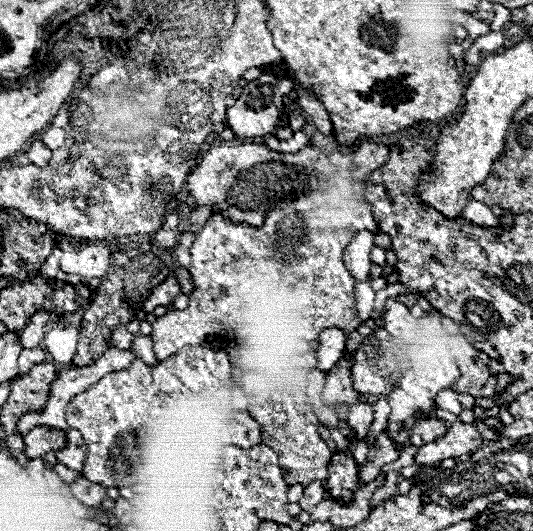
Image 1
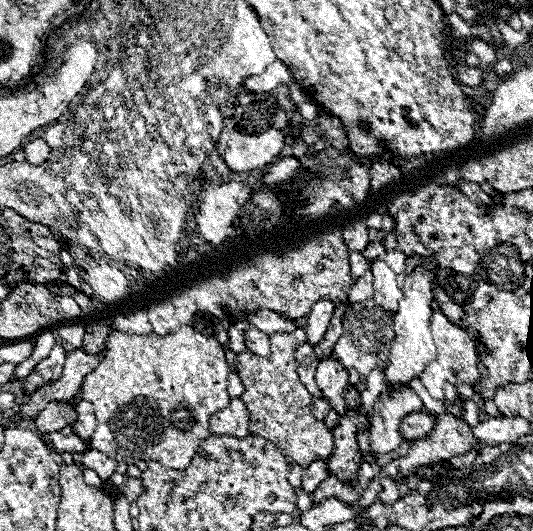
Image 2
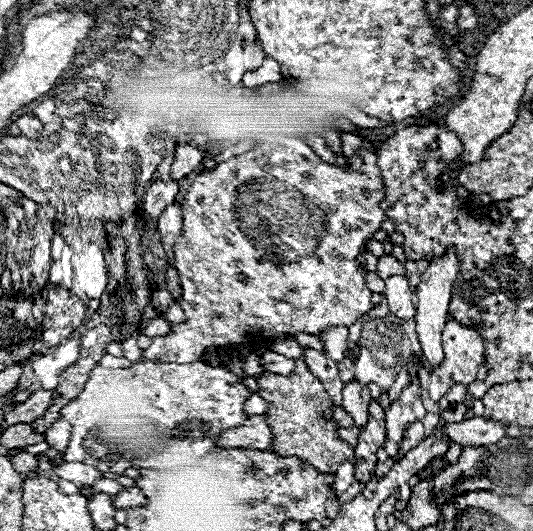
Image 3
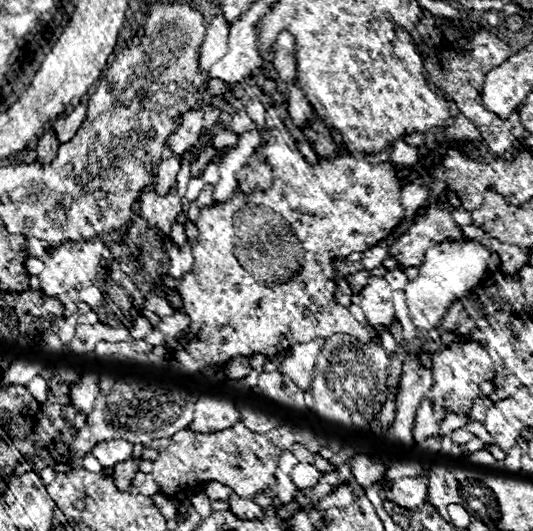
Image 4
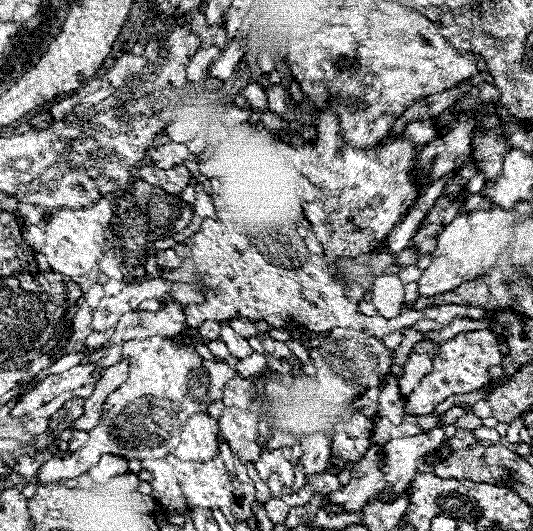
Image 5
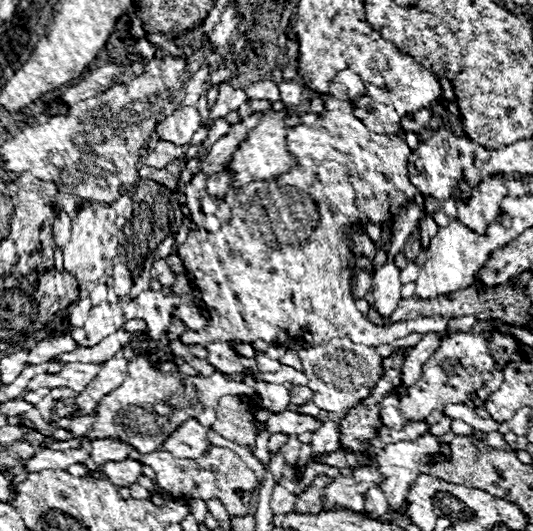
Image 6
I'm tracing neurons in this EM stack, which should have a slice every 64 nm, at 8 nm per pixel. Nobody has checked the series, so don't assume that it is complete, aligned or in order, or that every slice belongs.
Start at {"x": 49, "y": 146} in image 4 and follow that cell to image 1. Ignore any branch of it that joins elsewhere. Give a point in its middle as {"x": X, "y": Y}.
{"x": 40, "y": 156}

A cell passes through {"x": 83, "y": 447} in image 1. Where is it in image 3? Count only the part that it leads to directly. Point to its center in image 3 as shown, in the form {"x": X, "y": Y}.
{"x": 58, "y": 435}

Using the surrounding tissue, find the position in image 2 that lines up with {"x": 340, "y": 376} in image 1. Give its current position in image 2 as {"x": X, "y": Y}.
{"x": 332, "y": 351}

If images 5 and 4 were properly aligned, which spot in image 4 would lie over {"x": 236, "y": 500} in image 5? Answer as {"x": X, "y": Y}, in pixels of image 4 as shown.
{"x": 249, "y": 467}

